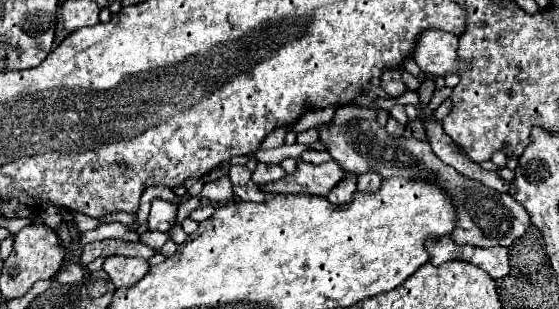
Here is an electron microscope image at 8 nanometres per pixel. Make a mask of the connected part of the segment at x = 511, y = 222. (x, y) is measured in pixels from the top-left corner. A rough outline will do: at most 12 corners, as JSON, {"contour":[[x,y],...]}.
{"contour":[[376,119],[320,133],[356,175],[440,185],[456,207],[456,243],[508,247],[530,225],[510,193],[490,191],[390,137]]}

